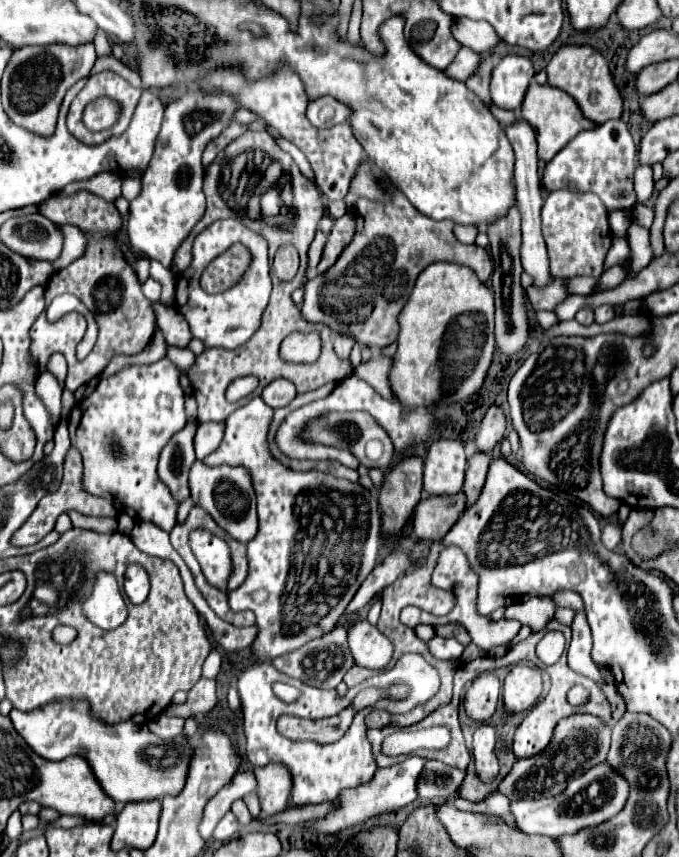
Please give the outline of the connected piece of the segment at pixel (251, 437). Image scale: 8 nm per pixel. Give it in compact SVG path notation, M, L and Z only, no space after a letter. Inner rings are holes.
M255 396L249 404L237 408L225 420L225 436L221 446L203 458L205 466L243 466L249 470L253 480L259 512L259 532L257 538L247 544L249 574L237 590L225 592L233 612L251 610L257 616L257 636L251 644L251 658L255 662L279 658L337 628L361 582L375 568L379 552L377 498L361 484L351 484L321 472L291 472L273 460L267 448L267 428L271 416L273 410L263 402L261 396ZM311 494L317 494L317 518L313 510L315 506L307 504Z

